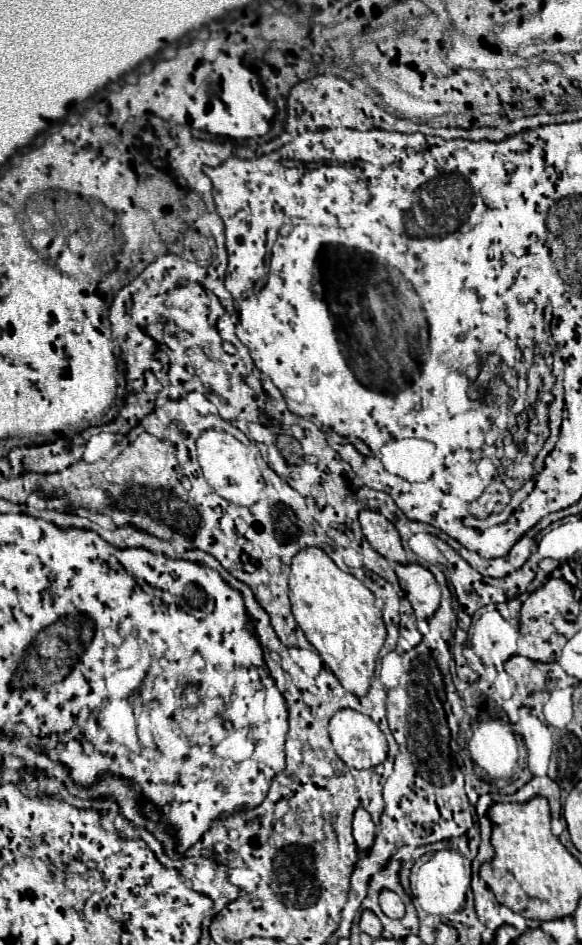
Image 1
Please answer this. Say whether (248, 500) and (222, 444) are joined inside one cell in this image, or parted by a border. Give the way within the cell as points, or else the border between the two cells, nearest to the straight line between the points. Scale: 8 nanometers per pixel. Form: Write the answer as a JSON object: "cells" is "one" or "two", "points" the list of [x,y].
{"cells":"one","points":[[244,492]]}

